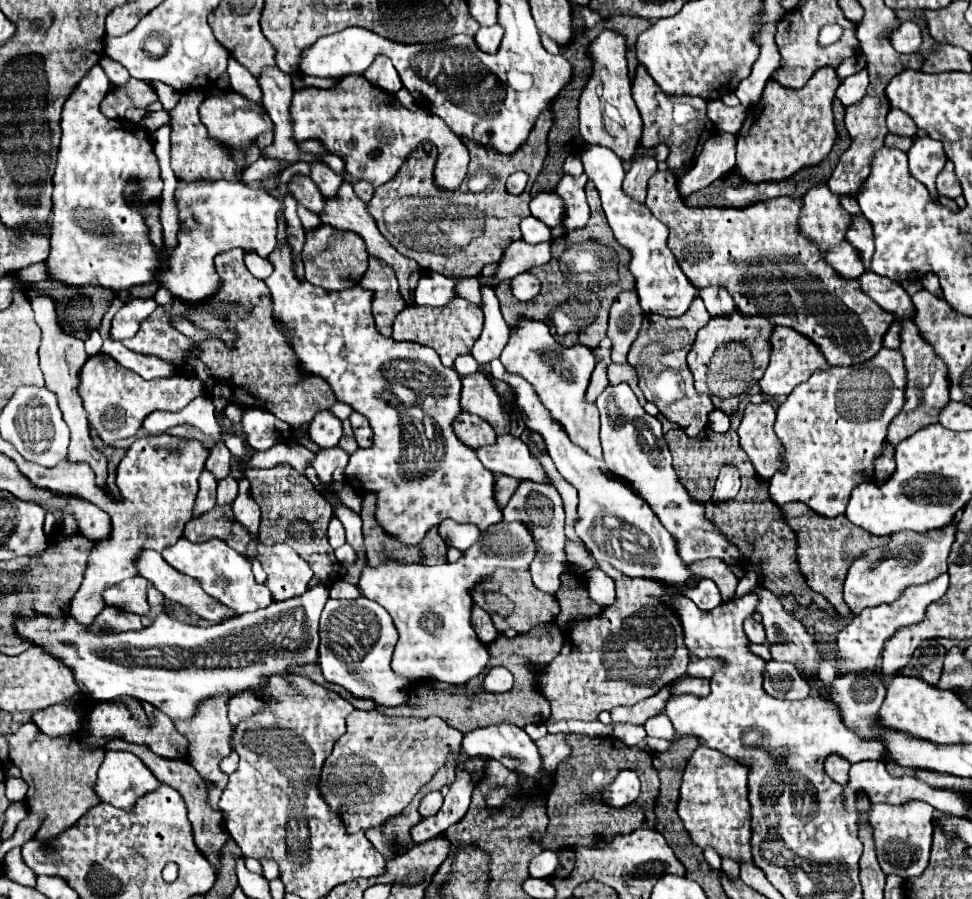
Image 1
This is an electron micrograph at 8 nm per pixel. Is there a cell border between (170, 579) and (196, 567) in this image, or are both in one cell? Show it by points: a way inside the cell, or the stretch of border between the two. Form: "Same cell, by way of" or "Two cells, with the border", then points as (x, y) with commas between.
Two cells, with the border (161, 553), (164, 560), (172, 568), (198, 580), (202, 588), (210, 596), (213, 596), (228, 608), (231, 608), (231, 611), (236, 611), (238, 614)

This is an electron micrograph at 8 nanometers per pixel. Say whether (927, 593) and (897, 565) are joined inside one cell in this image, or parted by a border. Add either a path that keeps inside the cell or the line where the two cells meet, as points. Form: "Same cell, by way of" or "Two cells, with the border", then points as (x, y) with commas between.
Two cells, with the border (865, 610), (866, 608), (883, 603), (893, 602), (897, 600), (897, 597), (902, 596), (908, 588), (926, 584), (926, 582), (931, 582), (948, 572)

